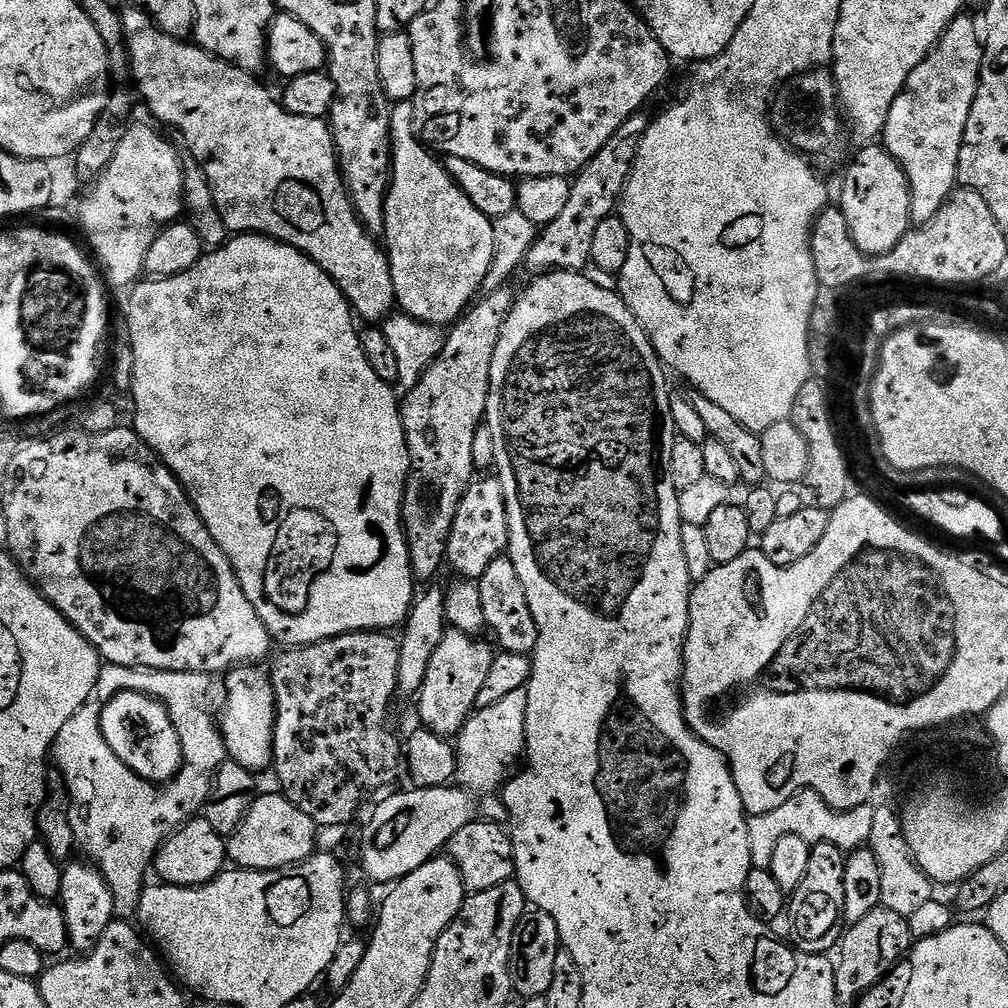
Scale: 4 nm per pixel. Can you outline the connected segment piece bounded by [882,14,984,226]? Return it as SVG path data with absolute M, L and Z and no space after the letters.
M967 14L956 16L954 22L950 22L950 26L942 34L942 38L932 47L928 57L913 70L910 78L906 78L906 86L890 106L890 118L886 118L882 133L882 147L904 167L910 186L910 214L913 225L930 222L930 218L934 218L934 214L942 210L942 206L957 187L958 154L962 150L966 118L970 118L970 106L978 90L983 57L981 29L980 32L976 29L975 22Z

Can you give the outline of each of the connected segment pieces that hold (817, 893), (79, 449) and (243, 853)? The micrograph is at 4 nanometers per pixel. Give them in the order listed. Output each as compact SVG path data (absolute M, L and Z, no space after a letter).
M814 844L810 854L810 866L806 866L806 878L797 886L795 892L790 896L790 916L792 912L792 940L791 947L798 952L822 956L831 953L839 944L842 935L841 929L836 929L836 923L841 923L844 915L844 862L846 856L841 848L833 844Z
M117 426L102 434L83 430L60 432L57 436L48 436L45 440L34 441L33 444L25 443L17 450L11 465L10 487L2 500L6 527L10 530L7 551L20 565L25 576L39 588L41 594L95 646L105 665L224 674L237 666L256 666L264 662L260 660L267 661L268 651L274 648L272 635L266 630L262 618L258 618L258 610L250 606L250 598L246 598L231 562L218 546L218 542L214 542L210 530L206 530L202 518L196 513L196 507L188 499L188 494L176 479L176 475L160 461L159 456L135 430L124 427Z
M282 794L275 795L257 795L242 823L227 837L228 860L236 863L233 865L237 869L265 872L275 868L288 868L291 864L301 864L317 851L318 829L315 822L302 814L302 810L294 806L294 802L290 802Z

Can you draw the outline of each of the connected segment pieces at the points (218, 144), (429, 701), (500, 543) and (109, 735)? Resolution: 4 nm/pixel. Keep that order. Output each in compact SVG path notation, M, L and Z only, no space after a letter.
M129 6L122 15L130 76L133 81L136 79L135 91L138 96L140 91L141 98L148 103L153 121L161 120L166 127L180 132L185 146L192 151L191 159L203 167L218 214L222 214L229 233L270 236L294 246L330 274L361 321L380 322L393 315L397 303L388 253L376 245L377 237L364 227L352 205L329 121L290 114L277 97L275 100L256 81L259 79L253 73L211 56L205 48L188 40L175 40L151 23L147 12Z
M445 631L442 642L438 642L438 650L434 650L434 658L430 658L426 678L418 693L420 701L416 708L420 711L419 723L423 727L445 738L455 737L463 730L476 708L478 690L482 690L486 674L490 674L494 648L489 644L484 638L468 636L464 632Z
M488 474L485 480L473 479L458 502L458 514L454 514L454 526L448 539L447 567L456 571L457 577L473 582L494 562L494 558L505 555L508 550L508 515L502 486L495 475Z
M124 691L107 701L100 715L103 737L118 758L143 780L164 784L180 771L183 764L181 740L165 706L152 696Z

